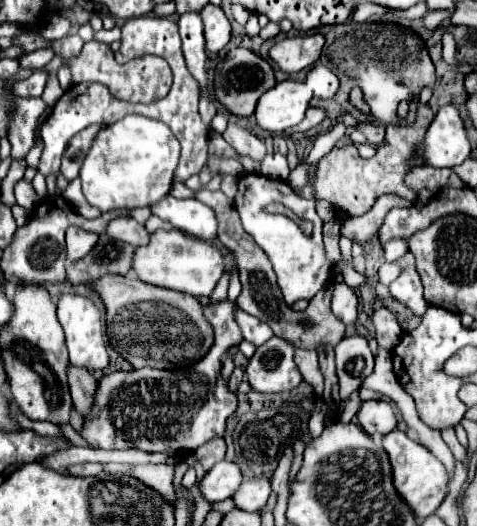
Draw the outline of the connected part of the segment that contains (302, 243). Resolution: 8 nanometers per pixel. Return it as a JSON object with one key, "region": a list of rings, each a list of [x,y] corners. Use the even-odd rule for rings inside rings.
{"region":[[[243,173],[239,177],[239,189],[235,195],[235,209],[239,213],[239,219],[243,223],[243,229],[251,233],[253,241],[267,253],[269,261],[273,263],[273,269],[277,273],[277,283],[281,287],[283,299],[287,305],[295,303],[297,299],[311,299],[325,283],[331,279],[331,265],[325,259],[323,251],[323,241],[321,241],[321,231],[323,231],[323,221],[315,211],[315,201],[313,199],[303,199],[299,197],[285,181],[275,181],[261,177],[257,173]],[[269,203],[283,203],[285,207],[291,207],[291,211],[301,217],[309,219],[313,223],[313,235],[307,237],[295,221],[291,221],[285,215],[271,215],[265,211],[265,205]]]}

